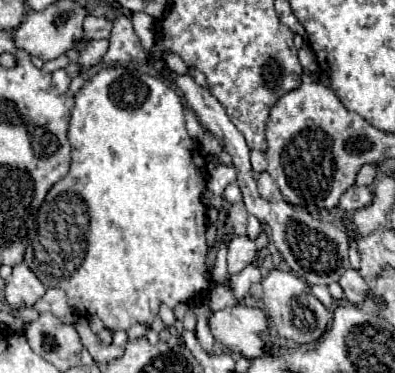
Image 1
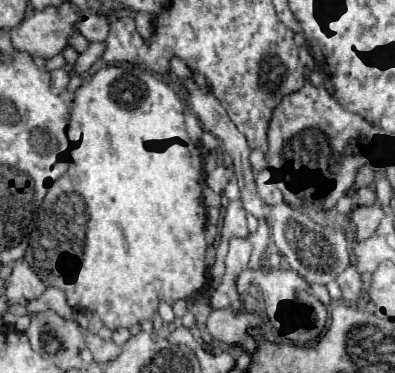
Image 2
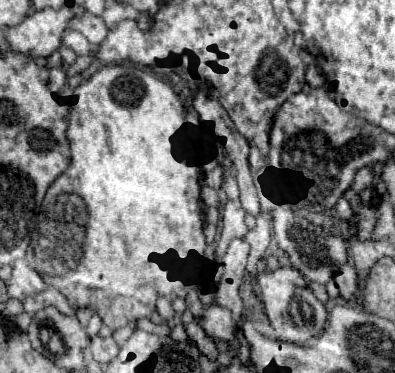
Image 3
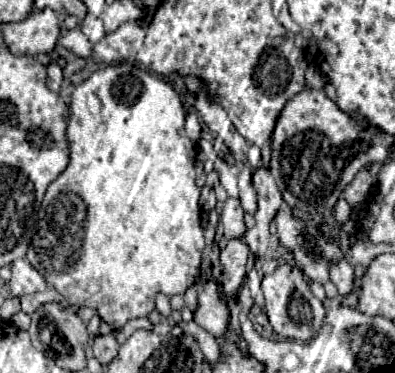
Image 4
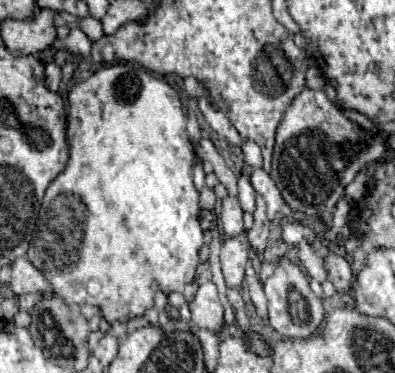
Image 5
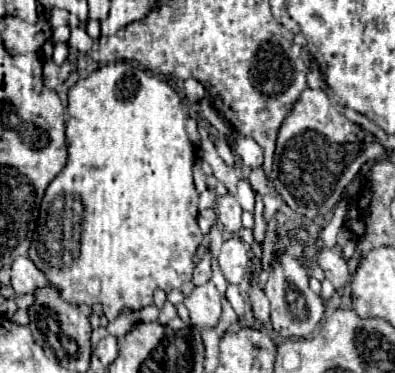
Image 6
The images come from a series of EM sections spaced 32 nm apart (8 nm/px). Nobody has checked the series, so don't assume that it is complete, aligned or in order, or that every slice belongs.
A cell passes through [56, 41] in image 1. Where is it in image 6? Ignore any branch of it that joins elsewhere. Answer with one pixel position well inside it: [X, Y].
[21, 38]

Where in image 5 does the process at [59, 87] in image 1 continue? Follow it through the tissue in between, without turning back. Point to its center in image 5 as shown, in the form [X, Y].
[53, 73]

